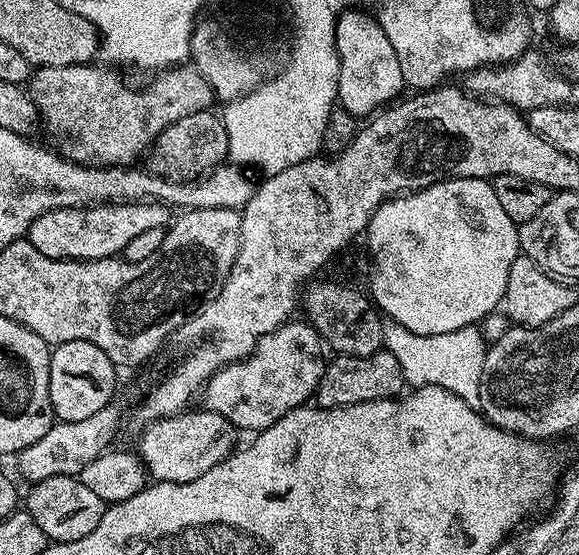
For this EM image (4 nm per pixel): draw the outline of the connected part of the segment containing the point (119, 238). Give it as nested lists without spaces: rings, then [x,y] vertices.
[[[113,202],[102,206],[83,206],[82,208],[58,208],[38,216],[30,224],[26,240],[54,260],[98,260],[115,258],[142,232],[150,228],[163,229],[170,222],[169,207],[163,202]]]

